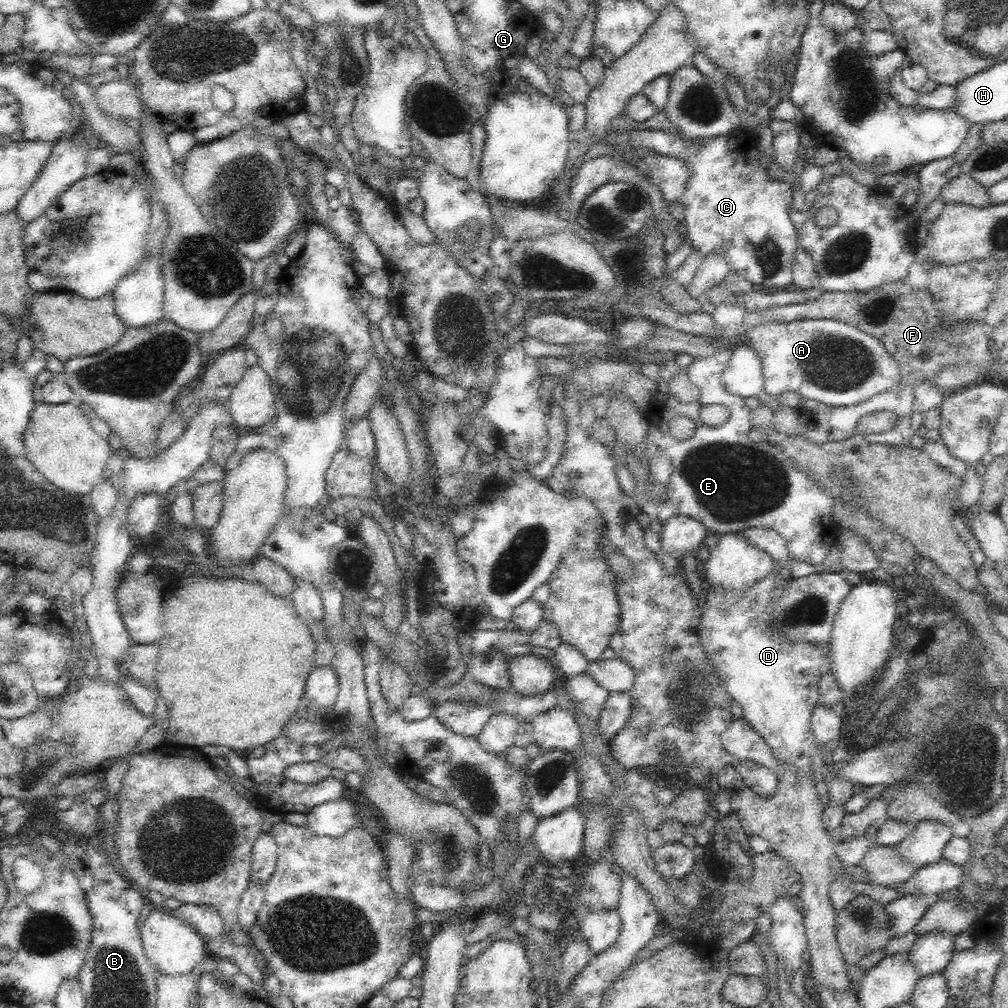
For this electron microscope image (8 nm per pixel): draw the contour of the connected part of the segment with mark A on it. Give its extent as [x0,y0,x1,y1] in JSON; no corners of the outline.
[742,319,901,408]

